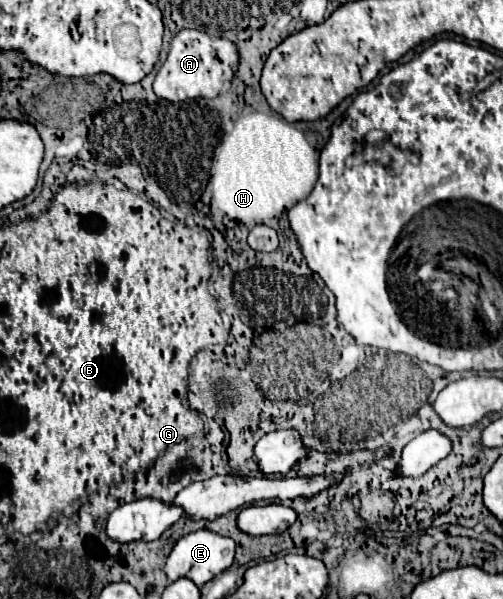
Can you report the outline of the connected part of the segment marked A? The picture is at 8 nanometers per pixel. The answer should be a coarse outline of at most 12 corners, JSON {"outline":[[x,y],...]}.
{"outline":[[180,30],[158,98],[216,98],[238,72],[226,38]]}

